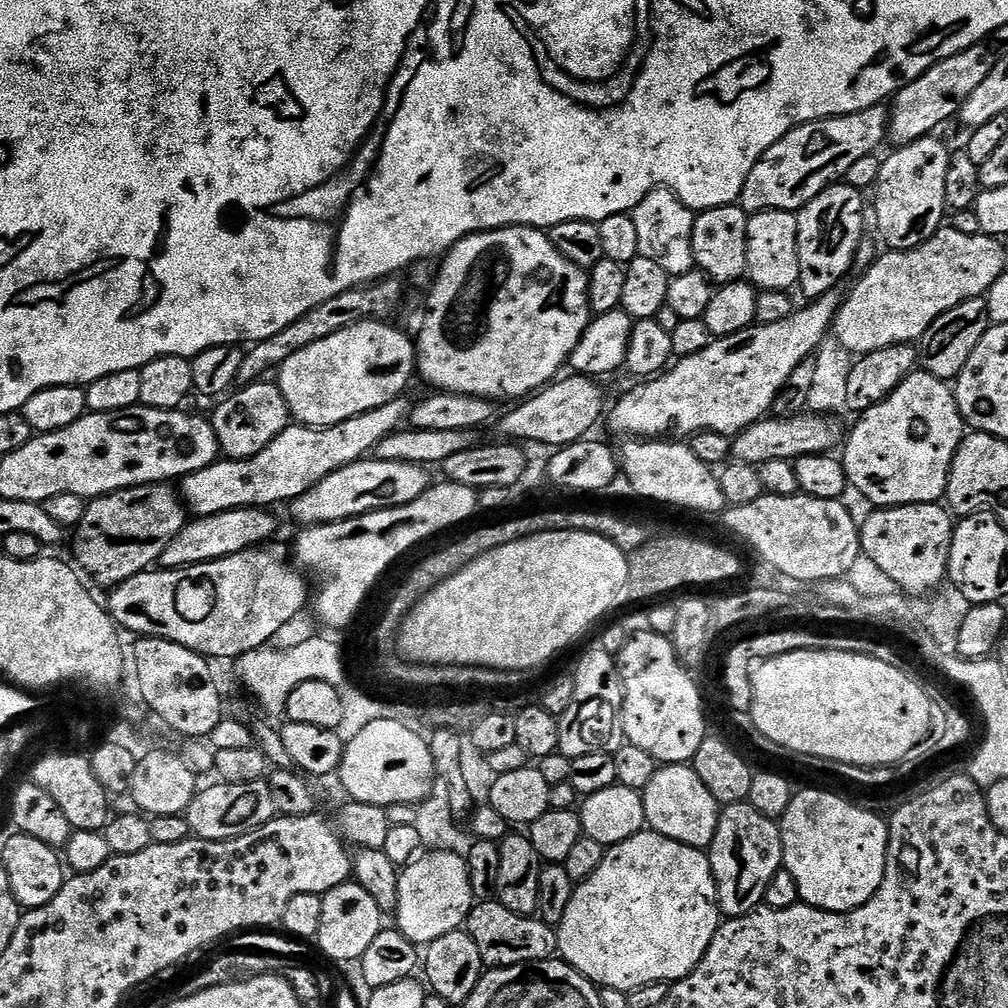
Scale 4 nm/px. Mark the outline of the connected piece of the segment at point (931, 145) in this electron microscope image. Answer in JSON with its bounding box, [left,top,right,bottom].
[874,135,950,252]

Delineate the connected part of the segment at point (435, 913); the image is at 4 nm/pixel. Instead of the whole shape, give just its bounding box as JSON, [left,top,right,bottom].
[395,850,473,946]

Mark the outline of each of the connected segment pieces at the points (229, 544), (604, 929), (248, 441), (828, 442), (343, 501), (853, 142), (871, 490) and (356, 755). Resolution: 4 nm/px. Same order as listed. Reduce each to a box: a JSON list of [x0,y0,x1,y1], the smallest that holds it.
[[160,508,276,568],[556,830,722,993],[210,382,290,460],[732,414,842,466],[291,458,430,526],[738,104,890,214],[842,370,966,508],[338,718,436,806]]

